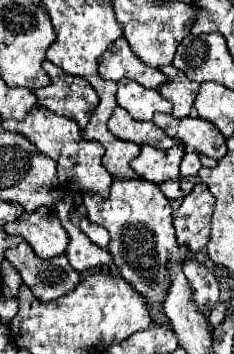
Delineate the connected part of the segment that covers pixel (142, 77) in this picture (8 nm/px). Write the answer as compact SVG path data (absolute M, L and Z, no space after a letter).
M124 37L116 39L110 49L104 53L104 57L100 59L100 67L98 67L98 75L102 79L110 79L110 81L120 81L122 77L132 79L148 89L158 89L168 77L154 67L148 67L146 63L142 63L130 49L128 41L124 41Z

